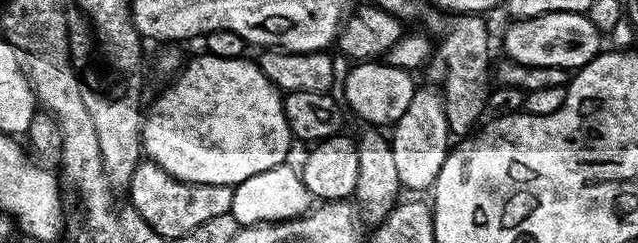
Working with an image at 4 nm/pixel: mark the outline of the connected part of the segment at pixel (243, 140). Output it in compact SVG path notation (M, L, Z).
M200 53L196 59L186 60L185 66L170 80L171 83L163 91L163 96L151 107L151 116L146 116L142 131L142 154L150 162L158 165L167 175L180 179L182 183L202 183L205 187L230 187L234 188L236 184L245 181L246 178L253 177L263 170L273 169L274 166L282 164L287 154L291 151L293 136L283 108L283 95L279 88L273 86L269 77L259 68L258 62L249 61L250 58L241 59L222 59L213 57L206 53Z

